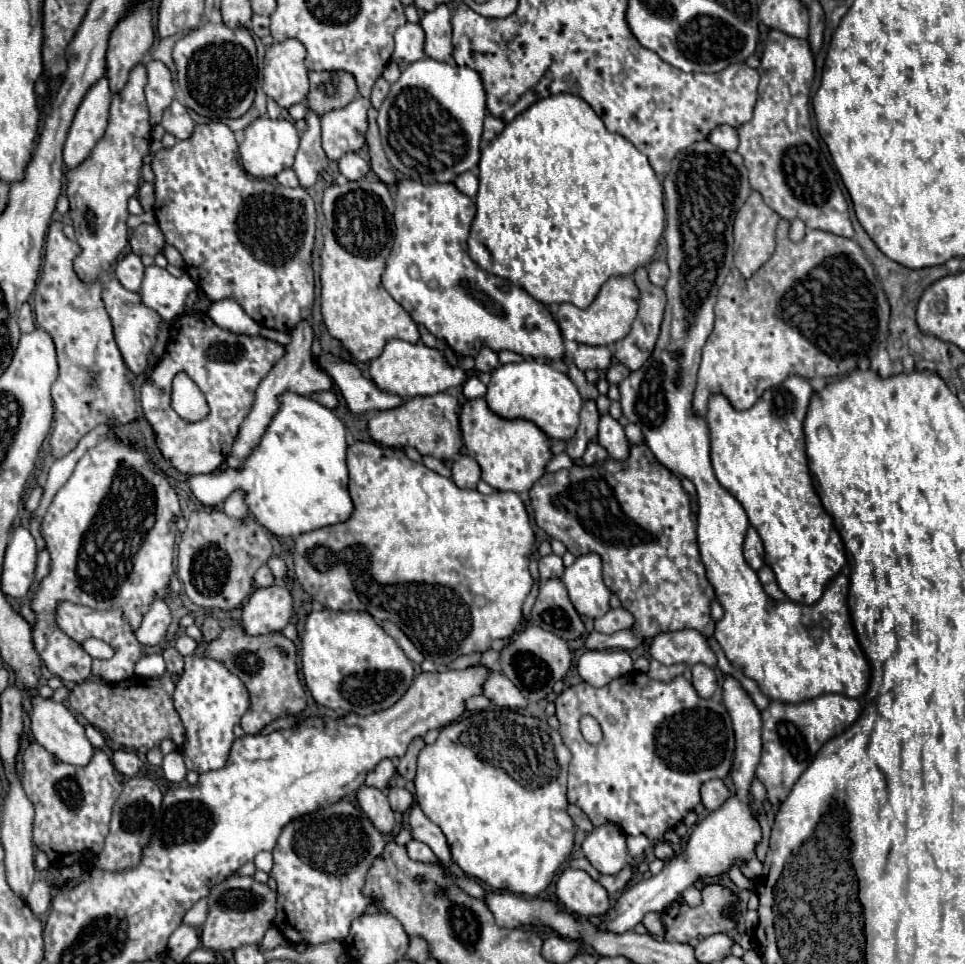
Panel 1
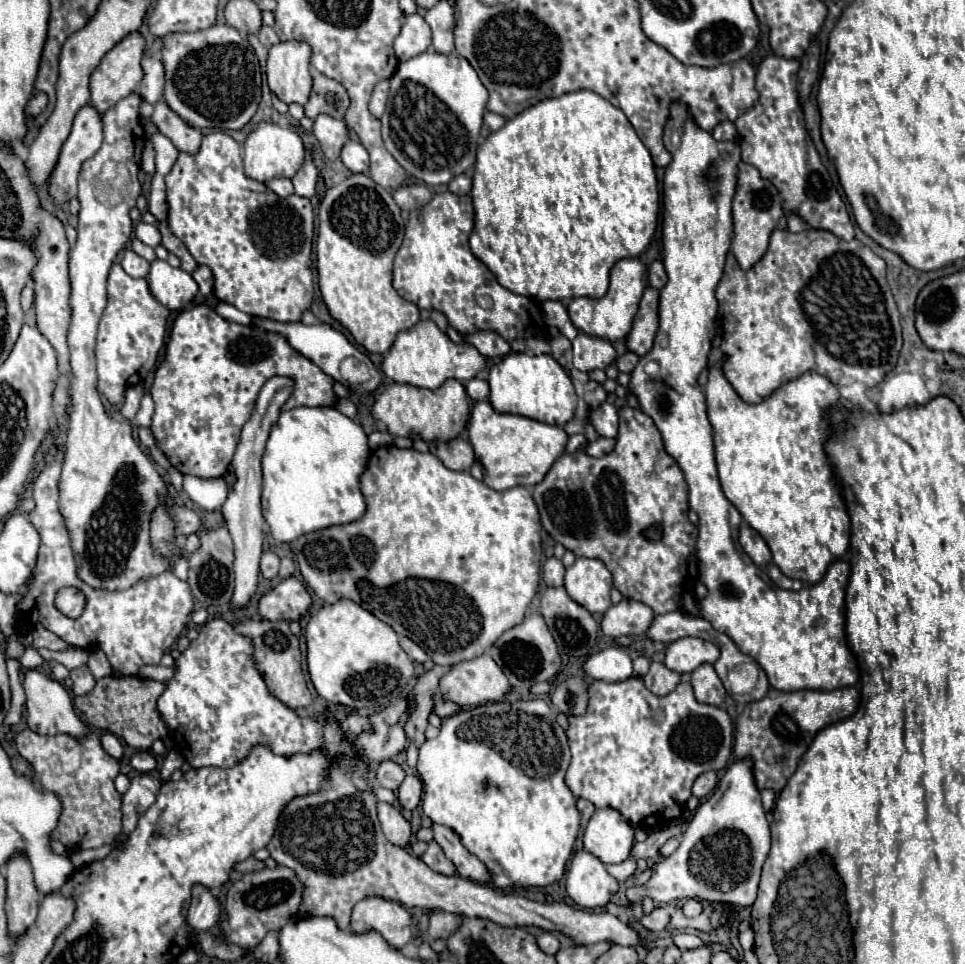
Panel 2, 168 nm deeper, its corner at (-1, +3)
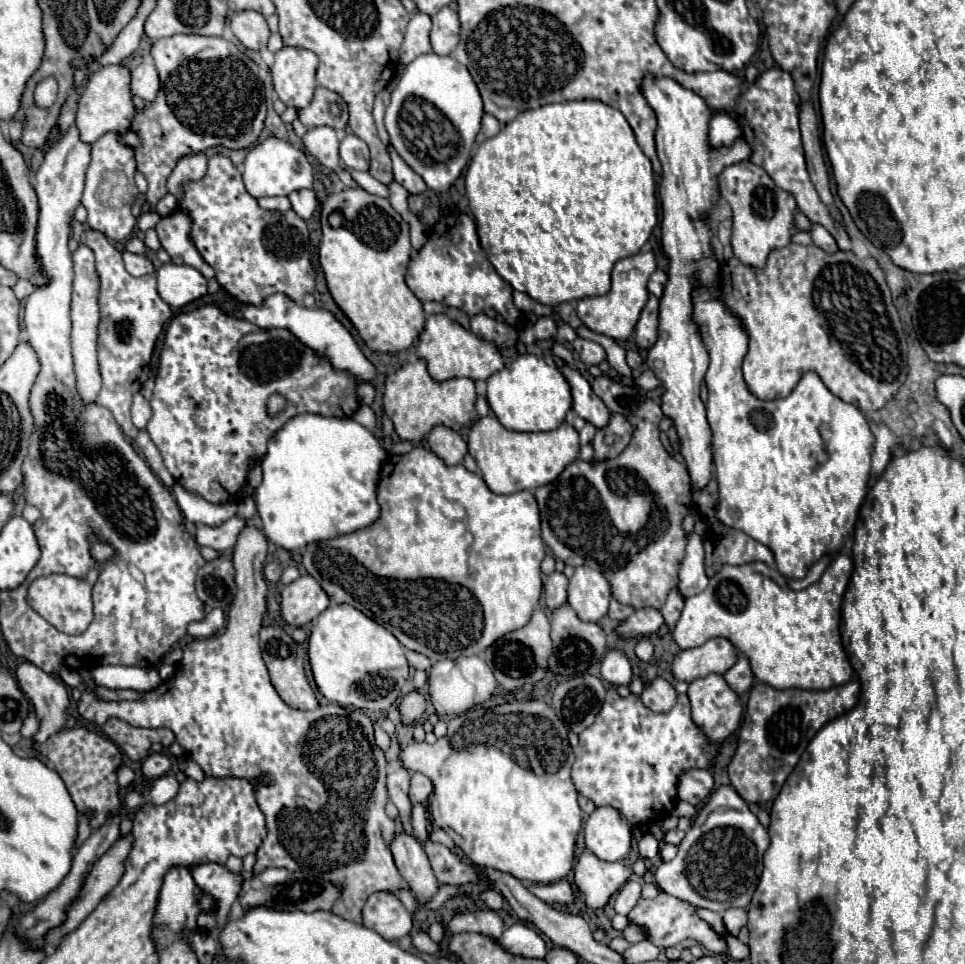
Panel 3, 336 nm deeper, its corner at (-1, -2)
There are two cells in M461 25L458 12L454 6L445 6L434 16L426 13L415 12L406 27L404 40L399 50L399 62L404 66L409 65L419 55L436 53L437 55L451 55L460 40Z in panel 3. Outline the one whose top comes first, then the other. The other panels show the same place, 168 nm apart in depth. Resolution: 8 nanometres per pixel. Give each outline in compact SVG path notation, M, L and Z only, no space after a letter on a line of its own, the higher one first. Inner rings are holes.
M445 6L431 16L430 41L433 53L451 55L460 40L461 25L454 6Z
M415 12L406 27L404 40L399 50L399 62L409 65L419 55L433 52L430 41L431 16Z

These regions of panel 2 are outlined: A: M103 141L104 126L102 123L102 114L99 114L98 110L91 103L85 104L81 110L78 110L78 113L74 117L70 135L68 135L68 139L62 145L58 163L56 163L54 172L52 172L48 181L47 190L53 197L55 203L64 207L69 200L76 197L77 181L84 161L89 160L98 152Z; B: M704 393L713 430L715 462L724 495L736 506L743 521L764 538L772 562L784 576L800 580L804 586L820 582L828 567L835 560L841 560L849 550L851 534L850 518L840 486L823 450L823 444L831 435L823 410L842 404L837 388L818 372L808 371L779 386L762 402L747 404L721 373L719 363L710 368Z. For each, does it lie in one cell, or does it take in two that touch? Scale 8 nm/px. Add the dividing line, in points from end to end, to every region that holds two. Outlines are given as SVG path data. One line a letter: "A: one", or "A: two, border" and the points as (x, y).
A: one
B: one

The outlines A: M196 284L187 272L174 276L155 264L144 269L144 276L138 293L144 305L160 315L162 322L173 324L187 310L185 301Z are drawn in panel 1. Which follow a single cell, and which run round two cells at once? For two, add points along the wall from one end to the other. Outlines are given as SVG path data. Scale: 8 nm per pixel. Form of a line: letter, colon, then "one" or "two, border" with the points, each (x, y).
A: one

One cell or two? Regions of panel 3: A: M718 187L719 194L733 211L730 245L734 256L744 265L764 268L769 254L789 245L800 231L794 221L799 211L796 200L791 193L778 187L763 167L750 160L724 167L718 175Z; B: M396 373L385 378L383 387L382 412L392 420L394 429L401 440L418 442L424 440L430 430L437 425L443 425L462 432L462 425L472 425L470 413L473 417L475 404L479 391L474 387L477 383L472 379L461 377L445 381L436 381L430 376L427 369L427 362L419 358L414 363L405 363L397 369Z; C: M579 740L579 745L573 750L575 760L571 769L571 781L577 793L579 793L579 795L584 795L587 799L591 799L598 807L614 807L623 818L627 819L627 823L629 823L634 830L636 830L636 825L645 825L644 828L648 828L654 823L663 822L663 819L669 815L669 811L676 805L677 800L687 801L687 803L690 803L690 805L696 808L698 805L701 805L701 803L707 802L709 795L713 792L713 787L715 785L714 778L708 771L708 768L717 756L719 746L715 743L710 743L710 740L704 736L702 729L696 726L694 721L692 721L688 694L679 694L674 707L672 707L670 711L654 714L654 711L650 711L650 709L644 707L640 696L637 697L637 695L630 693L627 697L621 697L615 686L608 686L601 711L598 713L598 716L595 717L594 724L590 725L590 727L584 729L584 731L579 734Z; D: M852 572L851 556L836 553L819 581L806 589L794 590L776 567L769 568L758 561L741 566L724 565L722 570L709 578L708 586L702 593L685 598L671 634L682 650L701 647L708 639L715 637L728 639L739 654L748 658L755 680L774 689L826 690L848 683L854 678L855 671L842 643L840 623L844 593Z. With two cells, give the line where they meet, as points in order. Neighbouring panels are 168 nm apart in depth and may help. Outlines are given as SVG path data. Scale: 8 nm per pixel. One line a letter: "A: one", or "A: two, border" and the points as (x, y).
A: one
B: one
C: two, border (707, 769), (686, 769), (677, 778), (676, 795), (678, 799)
D: one

